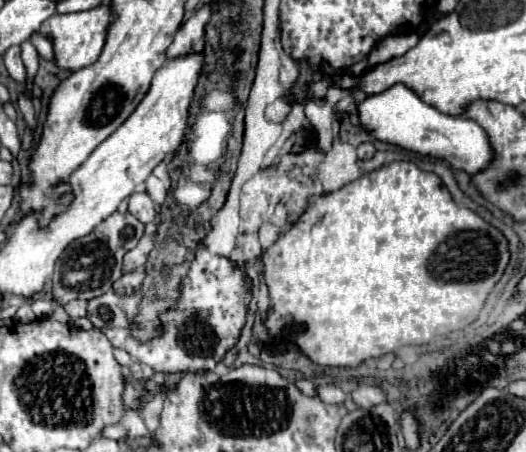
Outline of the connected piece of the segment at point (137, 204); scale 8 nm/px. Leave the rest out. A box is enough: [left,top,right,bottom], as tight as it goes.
[129,193,157,223]

